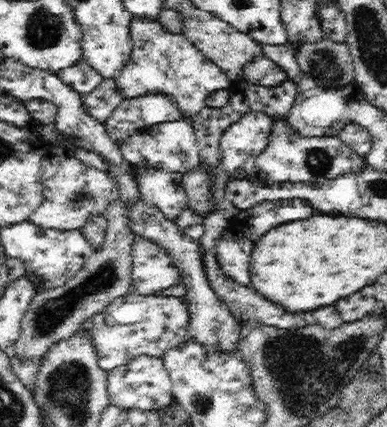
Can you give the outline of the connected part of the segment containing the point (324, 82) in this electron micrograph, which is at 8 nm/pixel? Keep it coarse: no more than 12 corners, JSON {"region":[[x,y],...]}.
{"region":[[346,43],[301,44],[295,57],[321,91],[356,83]]}

